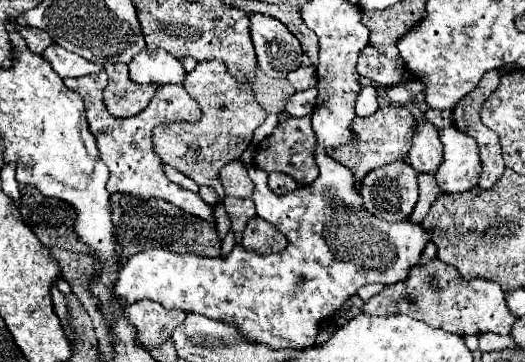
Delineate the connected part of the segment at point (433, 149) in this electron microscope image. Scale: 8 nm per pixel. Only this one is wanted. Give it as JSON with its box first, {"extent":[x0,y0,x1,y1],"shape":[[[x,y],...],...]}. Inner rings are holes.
{"extent":[408,121,442,173],"shape":[[[416,121],[418,131],[414,135],[414,145],[408,155],[408,163],[414,167],[414,171],[420,173],[436,173],[442,157],[442,143],[438,129],[430,121]]]}

